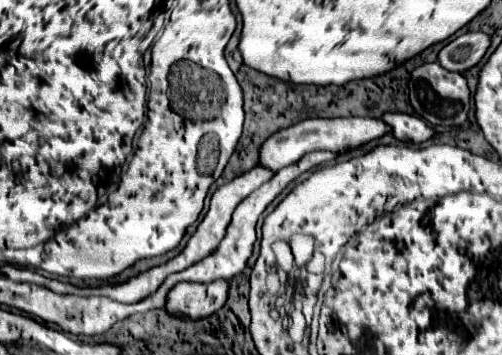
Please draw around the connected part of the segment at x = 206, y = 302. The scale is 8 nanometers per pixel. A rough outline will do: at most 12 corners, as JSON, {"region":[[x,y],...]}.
{"region":[[180,282],[166,312],[200,320],[224,306],[228,282]]}

